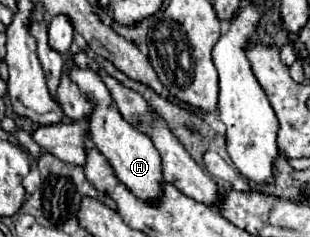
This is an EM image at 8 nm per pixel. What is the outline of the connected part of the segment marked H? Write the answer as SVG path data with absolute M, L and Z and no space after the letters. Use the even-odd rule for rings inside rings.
M66 57L66 73L78 85L78 89L84 93L84 97L88 97L88 101L92 101L96 105L96 109L94 109L94 113L90 117L90 139L92 139L92 143L108 159L108 163L112 165L116 177L140 201L156 205L160 201L160 197L162 197L162 185L166 183L166 179L162 175L162 157L160 157L158 149L152 145L152 139L148 135L140 133L138 129L134 129L128 121L124 121L120 117L118 111L114 111L110 107L110 103L112 103L110 91L104 85L102 77L94 69L78 67L78 65L74 65L72 57Z

